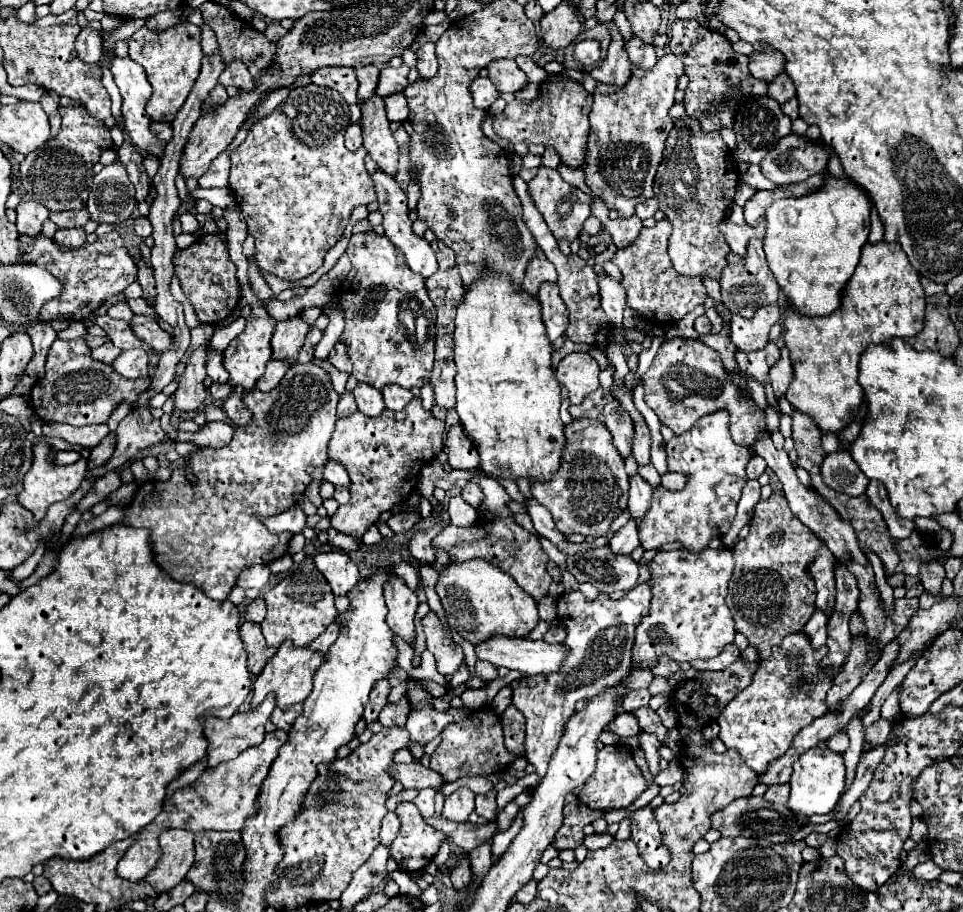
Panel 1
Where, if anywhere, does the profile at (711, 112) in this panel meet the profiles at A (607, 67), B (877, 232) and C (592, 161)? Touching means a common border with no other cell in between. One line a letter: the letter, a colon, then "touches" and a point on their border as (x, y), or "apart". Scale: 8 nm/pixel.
A: apart
B: apart
C: touches (680, 59)

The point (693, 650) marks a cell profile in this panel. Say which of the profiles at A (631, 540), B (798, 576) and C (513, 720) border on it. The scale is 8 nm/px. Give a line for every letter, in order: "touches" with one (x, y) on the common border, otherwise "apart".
A: apart
B: touches (727, 591)
C: apart

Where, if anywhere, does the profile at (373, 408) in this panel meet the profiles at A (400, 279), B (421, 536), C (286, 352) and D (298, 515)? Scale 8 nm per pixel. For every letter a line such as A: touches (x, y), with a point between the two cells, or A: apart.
A: touches (370, 384)
B: apart
C: apart
D: apart

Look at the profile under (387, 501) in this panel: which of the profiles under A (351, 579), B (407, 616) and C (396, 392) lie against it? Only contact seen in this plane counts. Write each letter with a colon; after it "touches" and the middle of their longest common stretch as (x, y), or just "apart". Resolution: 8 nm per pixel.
A: apart
B: apart
C: touches (402, 408)

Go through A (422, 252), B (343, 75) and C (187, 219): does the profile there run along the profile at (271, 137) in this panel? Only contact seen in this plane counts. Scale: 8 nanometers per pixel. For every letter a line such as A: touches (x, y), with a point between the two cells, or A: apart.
A: touches (374, 186)
B: touches (332, 89)
C: apart

